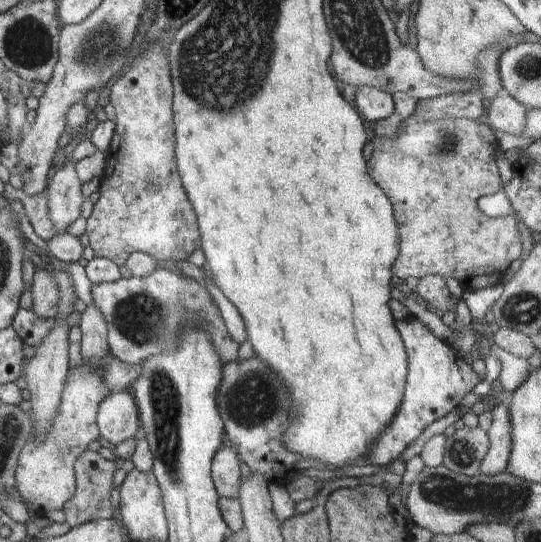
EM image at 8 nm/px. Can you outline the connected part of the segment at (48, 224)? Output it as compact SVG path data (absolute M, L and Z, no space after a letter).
M42 192L35 196L20 194L19 197L36 235L46 242L52 239L57 233L49 214L46 193Z

